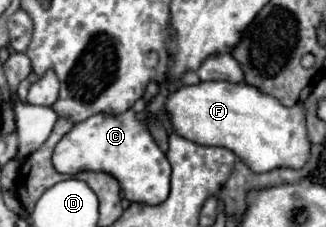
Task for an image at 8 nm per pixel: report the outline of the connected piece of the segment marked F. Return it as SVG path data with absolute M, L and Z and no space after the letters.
M200 81L198 85L182 85L166 97L164 111L180 137L200 145L226 147L256 173L278 167L300 169L310 157L302 103L296 103L294 107L278 105L274 97L250 89L246 83Z

